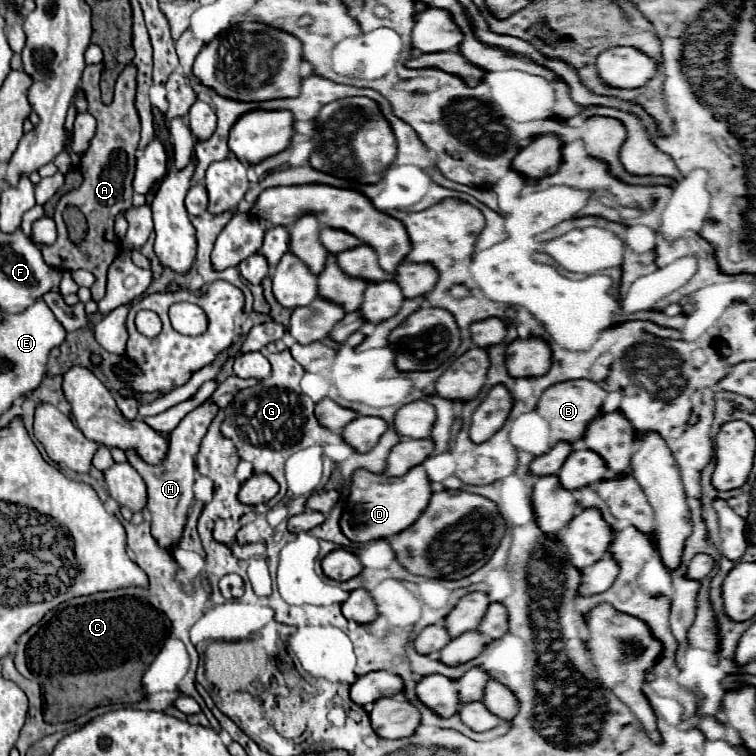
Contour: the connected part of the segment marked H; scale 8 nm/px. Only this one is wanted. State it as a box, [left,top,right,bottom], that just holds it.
[126,407,218,553]

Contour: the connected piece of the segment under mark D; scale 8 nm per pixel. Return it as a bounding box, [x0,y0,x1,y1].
[340,465,432,543]

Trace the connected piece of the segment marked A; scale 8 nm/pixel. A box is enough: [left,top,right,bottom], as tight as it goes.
[42,63,140,303]

